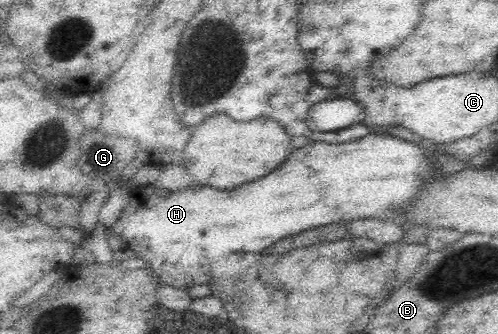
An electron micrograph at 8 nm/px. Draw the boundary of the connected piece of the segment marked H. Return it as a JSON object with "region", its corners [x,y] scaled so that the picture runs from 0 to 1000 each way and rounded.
{"region":[[[741,398],[719,419],[697,425],[695,431],[667,431],[657,425],[643,425],[624,419],[620,431],[610,440],[588,446],[584,464],[568,485],[568,494],[560,497],[560,506],[552,518],[544,518],[540,530],[528,530],[520,542],[504,542],[480,566],[468,566],[468,572],[448,572],[448,566],[424,566],[424,560],[404,557],[404,566],[388,572],[384,563],[376,563],[376,572],[347,572],[343,569],[317,569],[307,557],[295,557],[291,563],[279,560],[273,572],[267,572],[273,605],[269,614],[251,623],[239,653],[235,671],[225,686],[213,689],[219,701],[243,704],[243,716],[249,722],[251,743],[267,746],[275,757],[277,769],[283,769],[287,781],[301,787],[299,808],[305,814],[313,835],[313,844],[327,853],[345,853],[359,865],[373,865],[384,853],[408,853],[416,850],[422,829],[422,793],[448,763],[460,757],[460,751],[488,751],[488,757],[516,757],[516,751],[528,751],[532,740],[548,734],[552,722],[568,716],[568,710],[580,710],[580,704],[592,704],[600,692],[612,692],[612,686],[624,686],[624,680],[641,680],[641,674],[661,674],[661,668],[673,668],[673,662],[705,662],[705,656],[745,656],[745,650],[765,650],[769,638],[781,638],[781,632],[793,632],[797,620],[813,620],[825,608],[825,596],[841,578],[841,560],[853,554],[857,530],[865,530],[873,518],[869,506],[869,458],[857,458],[849,452],[845,440],[837,440],[833,428],[821,428],[805,410],[781,410],[781,404],[769,404],[769,398]]]}

